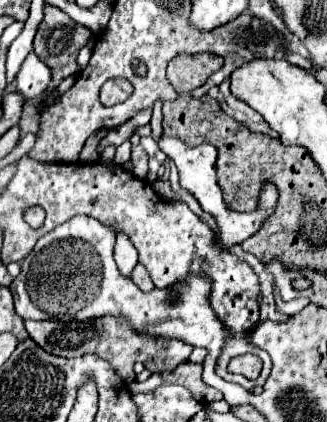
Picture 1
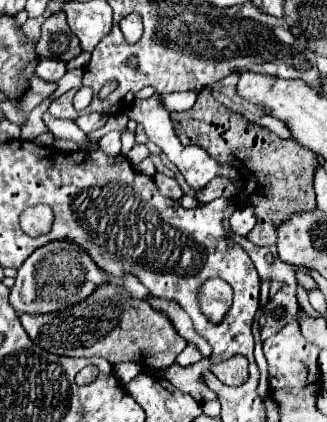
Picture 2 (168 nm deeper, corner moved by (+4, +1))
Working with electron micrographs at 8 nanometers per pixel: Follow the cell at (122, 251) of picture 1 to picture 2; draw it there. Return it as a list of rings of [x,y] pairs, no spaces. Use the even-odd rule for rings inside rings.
[[[126,273],[126,275],[122,277],[122,283],[124,283],[124,289],[126,289],[130,295],[138,297],[138,299],[144,299],[144,297],[150,295],[150,291],[140,283],[140,279],[134,277],[134,275],[130,275],[130,273]]]

